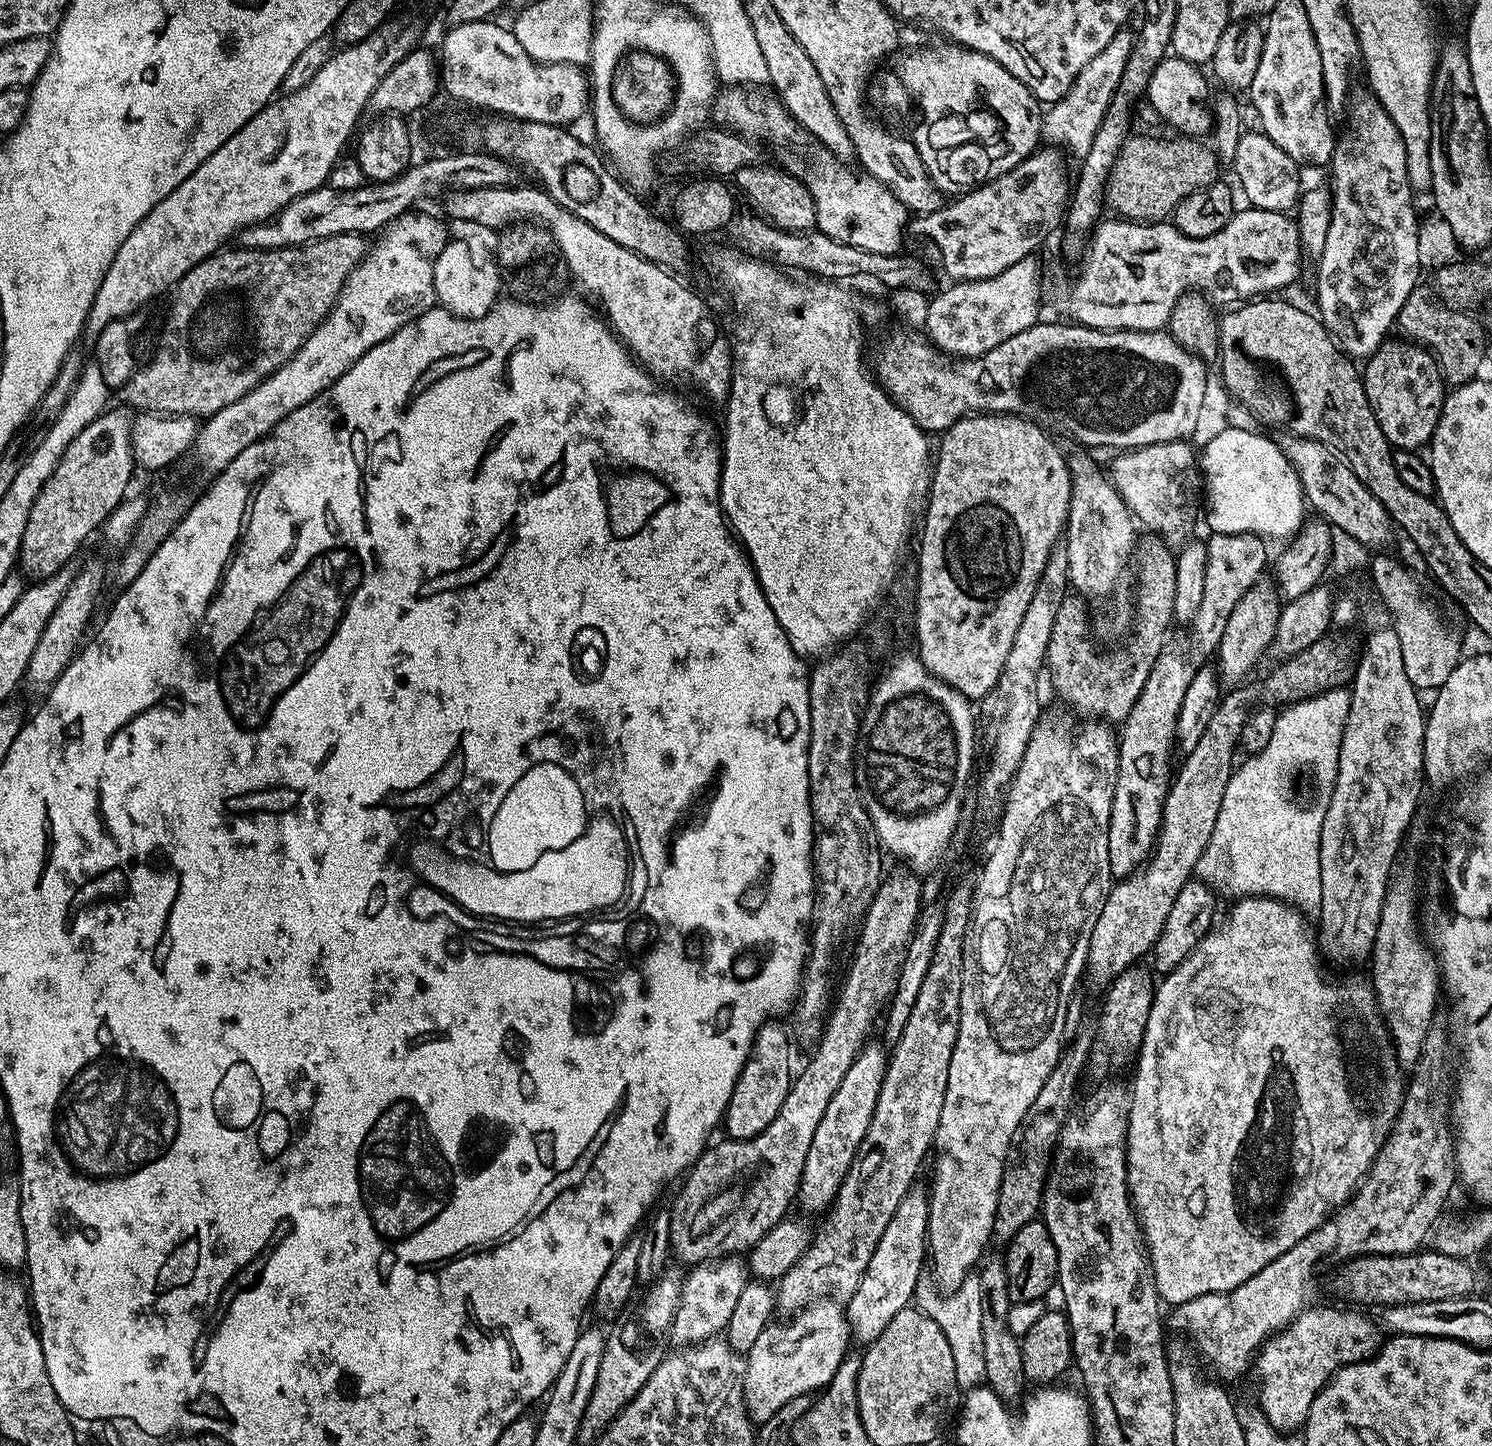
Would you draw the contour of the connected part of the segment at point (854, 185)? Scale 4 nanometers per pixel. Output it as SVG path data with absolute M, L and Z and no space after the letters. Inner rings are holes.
M744 86L725 87L712 105L711 115L715 123L753 141L777 144L780 148L789 144L796 151L797 158L804 163L798 169L798 175L810 190L810 198L814 198L819 232L834 238L834 242L846 242L850 246L858 246L858 250L870 250L870 254L897 255L903 249L900 247L904 244L904 234L906 236L910 223L906 205L885 184L867 172L857 170L851 163L838 159L826 145L817 142L805 128L801 128L784 109L782 101L765 92Z

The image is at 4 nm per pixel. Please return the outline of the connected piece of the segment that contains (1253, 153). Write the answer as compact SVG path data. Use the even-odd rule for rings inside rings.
M1245 130L1238 138L1238 150L1234 150L1234 158L1230 165L1231 171L1236 171L1236 180L1244 191L1249 205L1262 210L1291 213L1297 207L1302 193L1300 186L1301 165L1296 163L1282 146L1274 146L1274 142L1263 131Z

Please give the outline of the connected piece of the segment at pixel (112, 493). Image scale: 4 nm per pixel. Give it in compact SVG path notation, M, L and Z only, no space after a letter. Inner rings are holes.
M123 407L114 408L105 410L78 434L78 438L74 438L74 442L70 442L66 454L60 456L54 474L46 486L42 486L30 510L30 518L22 534L18 568L33 576L30 577L33 581L45 580L55 572L65 571L72 555L83 546L84 539L95 528L97 531L129 495L128 483L132 480L134 469L133 417Z

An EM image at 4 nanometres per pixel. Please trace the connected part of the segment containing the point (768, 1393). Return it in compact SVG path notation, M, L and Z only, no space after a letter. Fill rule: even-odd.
M821 1298L785 1320L785 1324L769 1323L758 1334L742 1364L744 1406L753 1422L769 1420L790 1398L819 1393L850 1351L848 1317L835 1299Z

